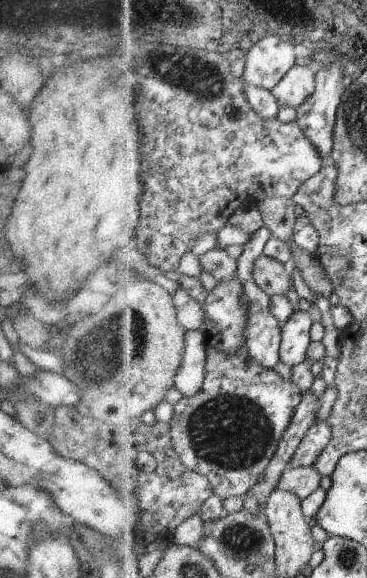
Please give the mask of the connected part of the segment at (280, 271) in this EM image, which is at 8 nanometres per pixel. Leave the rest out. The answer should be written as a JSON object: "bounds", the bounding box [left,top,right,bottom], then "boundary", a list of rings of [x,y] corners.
{"bounds":[256,256,293,295],"boundary":[[[262,256],[256,264],[256,281],[271,295],[290,293],[293,281],[291,272],[286,269],[284,262],[270,256]]]}

